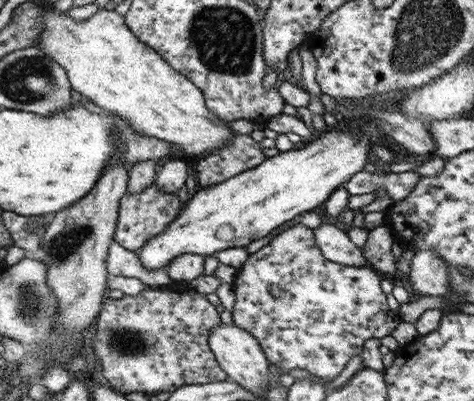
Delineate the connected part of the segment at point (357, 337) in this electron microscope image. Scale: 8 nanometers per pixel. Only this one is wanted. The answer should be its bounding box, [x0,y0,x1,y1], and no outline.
[232,223,401,382]

